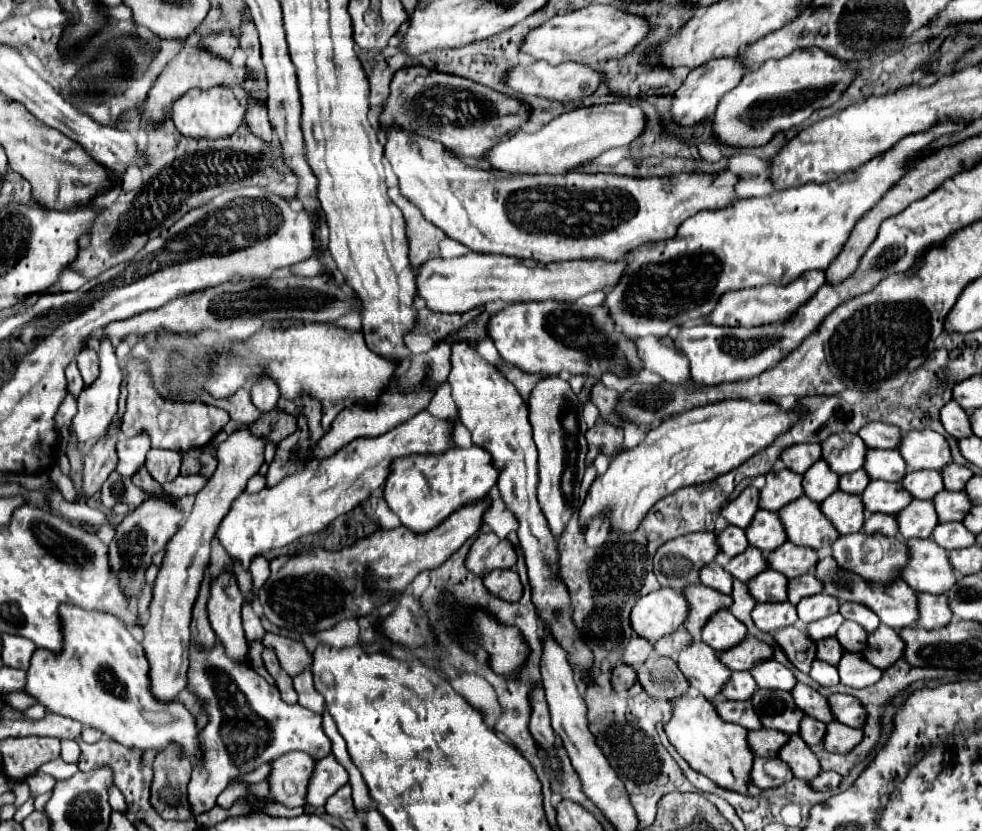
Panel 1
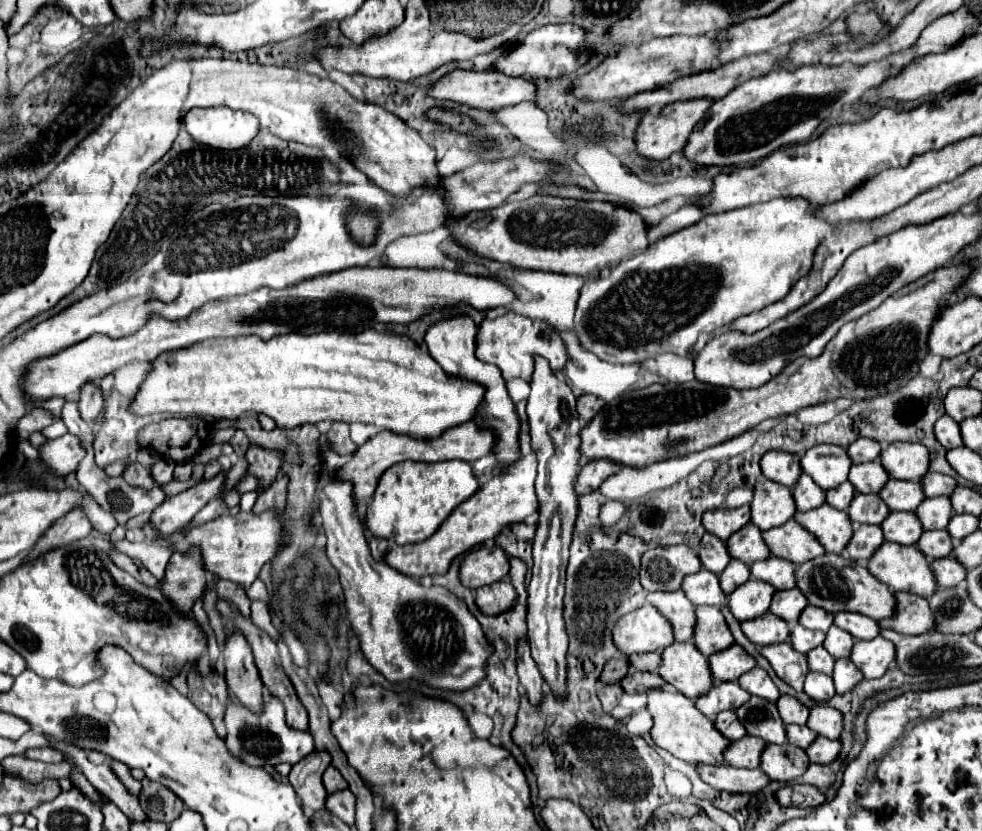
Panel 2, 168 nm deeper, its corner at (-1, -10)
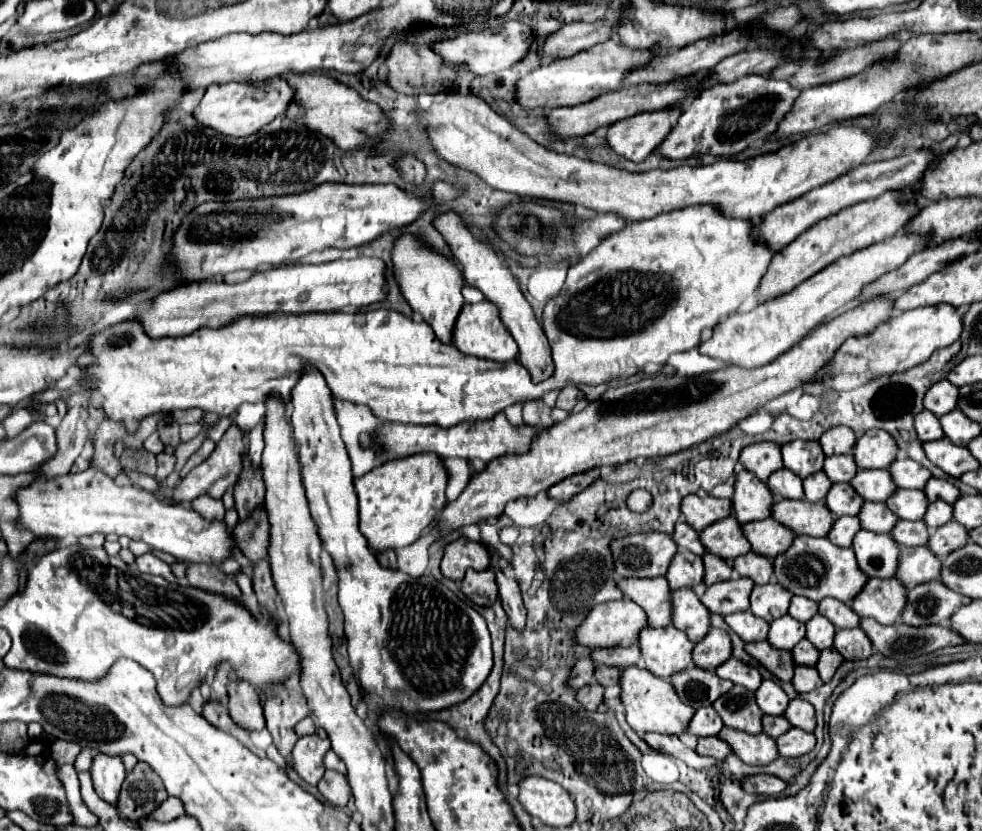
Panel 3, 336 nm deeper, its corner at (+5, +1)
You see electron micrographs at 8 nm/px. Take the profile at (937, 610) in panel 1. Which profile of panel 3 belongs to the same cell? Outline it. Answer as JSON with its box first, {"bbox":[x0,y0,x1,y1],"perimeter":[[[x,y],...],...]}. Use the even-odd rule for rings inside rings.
{"bbox":[850,577,906,625],"perimeter":[[[870,577],[850,607],[860,617],[872,617],[882,625],[894,625],[906,605],[906,587],[892,579]]]}

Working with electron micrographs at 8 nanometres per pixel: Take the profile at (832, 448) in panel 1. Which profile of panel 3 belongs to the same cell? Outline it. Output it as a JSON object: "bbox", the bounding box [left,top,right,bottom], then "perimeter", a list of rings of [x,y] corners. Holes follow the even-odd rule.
{"bbox":[780,439,824,479],"perimeter":[[[802,439],[790,441],[788,445],[782,445],[780,451],[782,451],[784,467],[802,479],[822,471],[824,453],[818,441],[802,441]]]}

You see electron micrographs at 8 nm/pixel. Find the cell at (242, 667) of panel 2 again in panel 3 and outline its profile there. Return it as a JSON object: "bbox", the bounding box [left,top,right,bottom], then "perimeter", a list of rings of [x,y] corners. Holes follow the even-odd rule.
{"bbox":[228,675,264,731],"perimeter":[[[230,675],[228,685],[228,715],[232,721],[248,731],[262,731],[264,729],[264,715],[260,707],[260,699],[256,689],[246,681],[236,681],[234,675]]]}

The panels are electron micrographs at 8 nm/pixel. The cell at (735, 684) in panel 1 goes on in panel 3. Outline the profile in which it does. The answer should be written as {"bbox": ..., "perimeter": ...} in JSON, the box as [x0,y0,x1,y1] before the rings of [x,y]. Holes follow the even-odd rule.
{"bbox":[672,667,734,709],"perimeter":[[[688,667],[672,675],[672,685],[686,705],[700,709],[712,705],[720,695],[728,693],[734,683],[716,677],[714,671]]]}

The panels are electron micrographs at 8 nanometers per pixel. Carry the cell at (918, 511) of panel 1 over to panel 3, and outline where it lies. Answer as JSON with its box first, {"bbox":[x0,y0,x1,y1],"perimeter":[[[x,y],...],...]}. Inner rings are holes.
{"bbox":[860,503,898,533],"perimeter":[[[864,503],[860,513],[860,527],[874,533],[890,533],[898,517],[884,503]]]}

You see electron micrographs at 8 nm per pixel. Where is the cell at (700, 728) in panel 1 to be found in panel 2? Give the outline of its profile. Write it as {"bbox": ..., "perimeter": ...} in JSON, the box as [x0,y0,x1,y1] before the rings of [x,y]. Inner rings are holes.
{"bbox":[648,690,732,766],"perimeter":[[[650,690],[648,692],[648,710],[654,716],[654,726],[650,730],[652,740],[658,748],[668,750],[672,756],[688,762],[690,766],[694,764],[726,764],[722,760],[722,748],[726,748],[726,744],[732,744],[732,740],[726,740],[726,736],[722,736],[718,732],[718,728],[714,728],[714,722],[708,720],[706,716],[702,716],[702,712],[698,712],[696,704],[692,700],[688,700],[686,696],[678,694],[678,692],[670,692],[670,690]]]}

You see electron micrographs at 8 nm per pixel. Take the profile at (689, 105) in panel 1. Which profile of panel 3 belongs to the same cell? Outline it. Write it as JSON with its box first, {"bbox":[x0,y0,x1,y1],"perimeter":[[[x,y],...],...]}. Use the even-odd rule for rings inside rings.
{"bbox":[606,109,678,163],"perimeter":[[[678,109],[638,113],[610,125],[606,131],[606,143],[616,155],[638,163],[664,141],[678,117]]]}

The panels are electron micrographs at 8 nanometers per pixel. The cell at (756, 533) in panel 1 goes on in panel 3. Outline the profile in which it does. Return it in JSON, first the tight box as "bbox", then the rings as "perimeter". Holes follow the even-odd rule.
{"bbox":[700,517,750,561],"perimeter":[[[734,517],[708,525],[708,529],[700,533],[700,543],[706,553],[712,553],[724,561],[732,561],[734,557],[750,551],[748,541],[742,537],[740,523],[736,523]]]}

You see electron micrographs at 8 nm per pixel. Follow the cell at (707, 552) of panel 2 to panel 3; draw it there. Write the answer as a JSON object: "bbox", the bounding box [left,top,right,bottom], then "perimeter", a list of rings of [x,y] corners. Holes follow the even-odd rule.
{"bbox":[672,519,704,557],"perimeter":[[[682,519],[676,521],[676,529],[674,529],[674,533],[672,533],[672,539],[676,541],[676,545],[678,545],[680,549],[692,551],[692,553],[696,553],[696,555],[700,555],[700,557],[704,555],[704,547],[702,547],[702,543],[700,543],[698,533],[696,533],[688,523],[684,523]]]}

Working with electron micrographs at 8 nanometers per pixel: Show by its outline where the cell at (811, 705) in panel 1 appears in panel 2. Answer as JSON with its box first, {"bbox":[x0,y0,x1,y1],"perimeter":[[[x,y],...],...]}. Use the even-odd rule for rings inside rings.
{"bbox":[778,696,810,724],"perimeter":[[[780,696],[778,700],[778,710],[784,720],[784,724],[806,724],[806,716],[810,716],[810,708],[804,706],[798,698],[794,696]]]}

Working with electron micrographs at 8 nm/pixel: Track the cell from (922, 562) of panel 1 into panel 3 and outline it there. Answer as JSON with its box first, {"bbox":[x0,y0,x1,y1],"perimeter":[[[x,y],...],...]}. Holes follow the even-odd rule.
{"bbox":[852,531,898,577],"perimeter":[[[860,531],[852,541],[852,551],[856,553],[858,567],[868,577],[894,577],[898,567],[898,545],[884,533]]]}

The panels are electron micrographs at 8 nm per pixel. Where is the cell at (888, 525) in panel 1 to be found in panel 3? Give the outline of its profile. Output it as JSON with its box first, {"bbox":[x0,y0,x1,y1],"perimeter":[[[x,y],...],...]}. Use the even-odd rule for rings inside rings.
{"bbox":[826,517,860,547],"perimeter":[[[838,517],[826,537],[838,547],[850,547],[858,531],[860,531],[858,517]]]}

